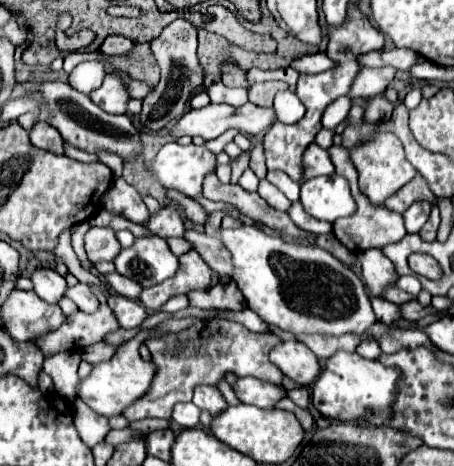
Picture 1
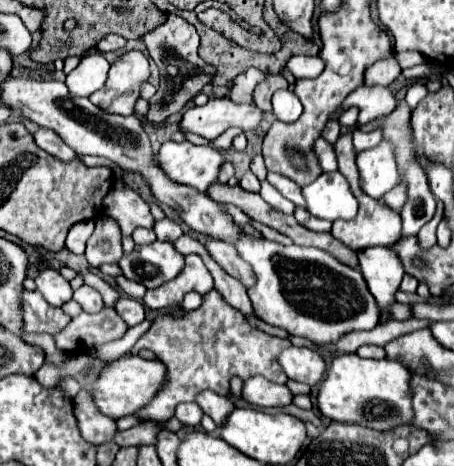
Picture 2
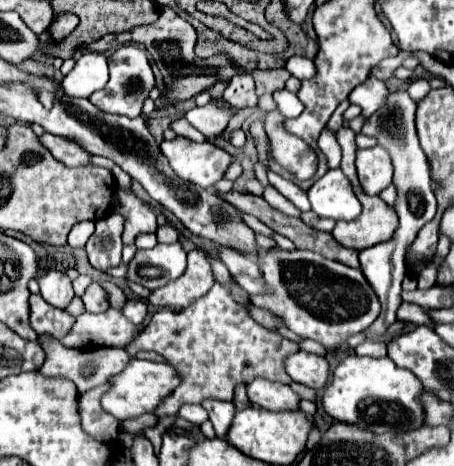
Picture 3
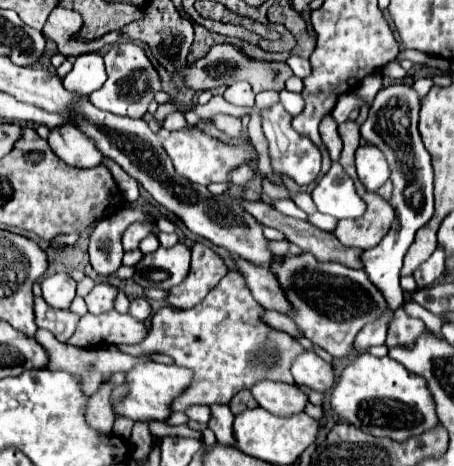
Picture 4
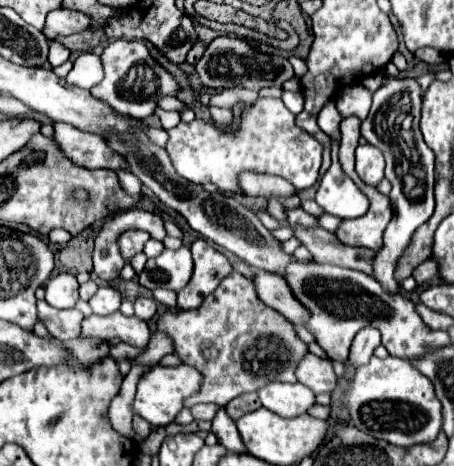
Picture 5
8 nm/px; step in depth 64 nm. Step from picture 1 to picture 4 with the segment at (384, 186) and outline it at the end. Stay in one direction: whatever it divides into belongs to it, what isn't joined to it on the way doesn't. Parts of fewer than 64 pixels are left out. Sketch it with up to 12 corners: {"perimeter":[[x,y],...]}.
{"perimeter":[[372,144],[356,150],[356,170],[368,192],[390,178]]}

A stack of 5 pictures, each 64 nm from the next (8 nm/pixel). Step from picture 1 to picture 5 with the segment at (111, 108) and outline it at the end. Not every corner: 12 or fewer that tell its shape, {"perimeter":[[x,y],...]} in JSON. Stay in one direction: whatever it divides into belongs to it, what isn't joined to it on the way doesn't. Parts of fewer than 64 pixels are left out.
{"perimeter":[[140,40],[110,42],[90,92],[144,120],[178,82]]}

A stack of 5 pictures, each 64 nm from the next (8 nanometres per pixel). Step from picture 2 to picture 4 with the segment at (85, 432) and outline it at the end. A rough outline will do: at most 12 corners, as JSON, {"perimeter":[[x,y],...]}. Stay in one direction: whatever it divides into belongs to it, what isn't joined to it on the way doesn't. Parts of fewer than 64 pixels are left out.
{"perimeter":[[114,374],[86,404],[86,422],[100,434],[112,434],[110,394],[124,374]]}

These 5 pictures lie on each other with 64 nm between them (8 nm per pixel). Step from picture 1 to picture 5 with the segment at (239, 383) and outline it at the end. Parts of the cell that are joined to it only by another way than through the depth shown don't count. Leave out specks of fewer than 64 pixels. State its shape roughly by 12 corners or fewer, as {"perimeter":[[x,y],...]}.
{"perimeter":[[272,382],[258,390],[264,408],[294,418],[314,404],[304,384]]}

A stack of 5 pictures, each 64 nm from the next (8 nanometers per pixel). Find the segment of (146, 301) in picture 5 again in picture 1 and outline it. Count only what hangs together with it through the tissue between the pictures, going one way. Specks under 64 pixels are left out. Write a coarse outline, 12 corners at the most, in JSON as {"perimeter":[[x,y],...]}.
{"perimeter":[[112,294],[120,328],[138,328],[148,318],[138,300]]}

